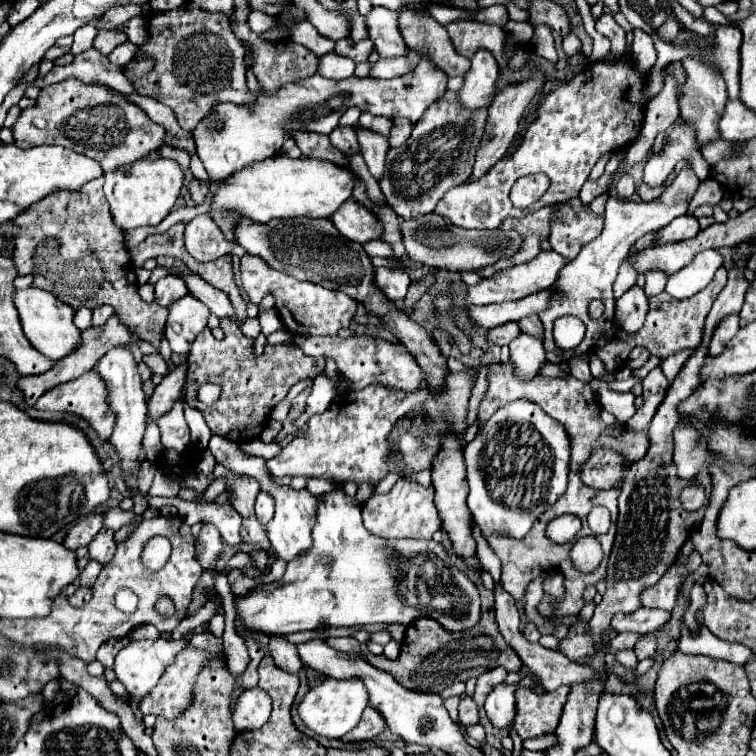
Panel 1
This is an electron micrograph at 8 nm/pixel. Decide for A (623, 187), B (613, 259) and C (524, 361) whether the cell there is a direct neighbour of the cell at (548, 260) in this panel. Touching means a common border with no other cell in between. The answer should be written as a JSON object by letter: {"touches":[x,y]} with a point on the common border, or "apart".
{"A":"apart","B":{"touches":[559,274]},"C":"apart"}

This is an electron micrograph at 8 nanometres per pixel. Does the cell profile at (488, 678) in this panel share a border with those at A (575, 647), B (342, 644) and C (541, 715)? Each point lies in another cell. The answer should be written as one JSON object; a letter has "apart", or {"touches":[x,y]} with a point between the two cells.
{"A":"apart","B":{"touches":[494,668]},"C":"apart"}

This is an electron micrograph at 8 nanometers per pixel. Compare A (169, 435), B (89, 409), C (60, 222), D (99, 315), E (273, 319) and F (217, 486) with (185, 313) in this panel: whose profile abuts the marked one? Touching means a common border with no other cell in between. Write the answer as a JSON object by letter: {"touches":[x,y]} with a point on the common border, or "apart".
{"A":"apart","B":"apart","C":{"touches":[165,321]},"D":"apart","E":"apart","F":"apart"}

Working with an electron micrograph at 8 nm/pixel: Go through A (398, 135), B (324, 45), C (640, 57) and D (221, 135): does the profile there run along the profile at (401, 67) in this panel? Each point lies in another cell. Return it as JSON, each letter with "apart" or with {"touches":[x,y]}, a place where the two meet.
{"A":"apart","B":"apart","C":"apart","D":{"touches":[397,75]}}

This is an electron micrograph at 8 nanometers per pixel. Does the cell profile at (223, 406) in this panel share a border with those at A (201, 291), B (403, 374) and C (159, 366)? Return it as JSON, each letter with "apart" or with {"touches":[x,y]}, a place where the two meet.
{"A":{"touches":[227,316]},"B":{"touches":[306,353]},"C":"apart"}

